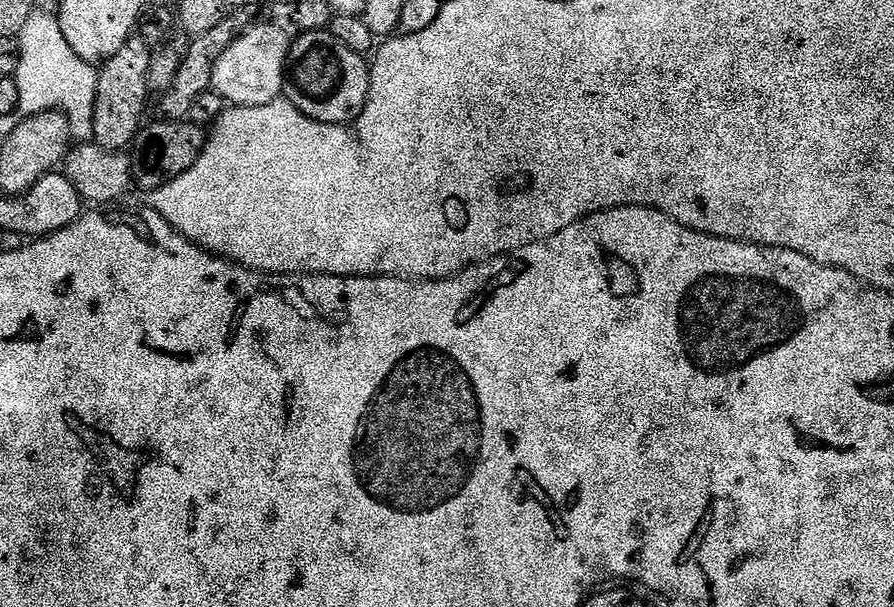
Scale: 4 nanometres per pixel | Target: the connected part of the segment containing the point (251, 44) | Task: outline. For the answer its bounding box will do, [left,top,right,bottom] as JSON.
[212,26,290,108]

